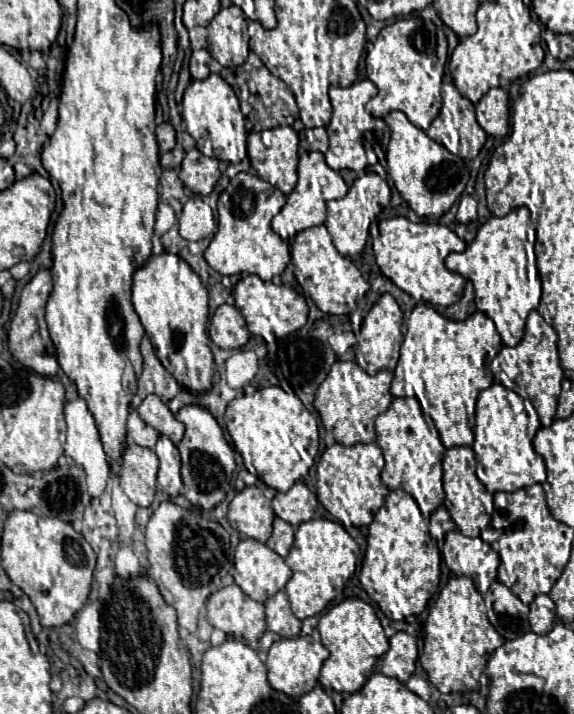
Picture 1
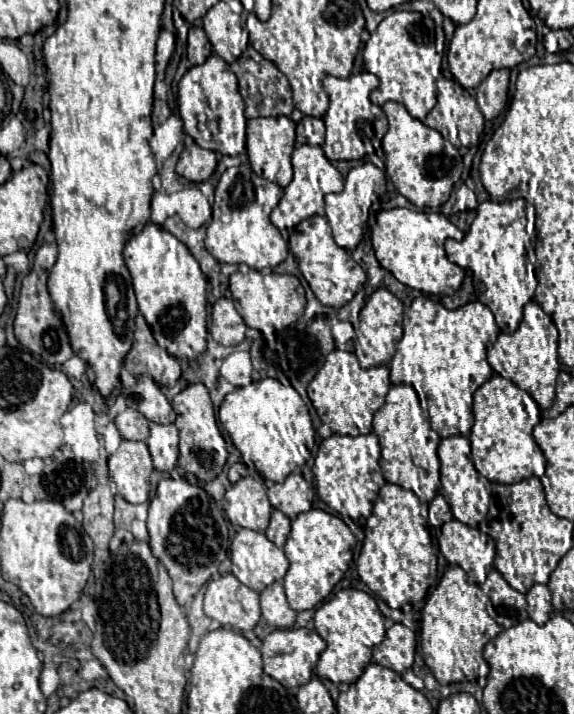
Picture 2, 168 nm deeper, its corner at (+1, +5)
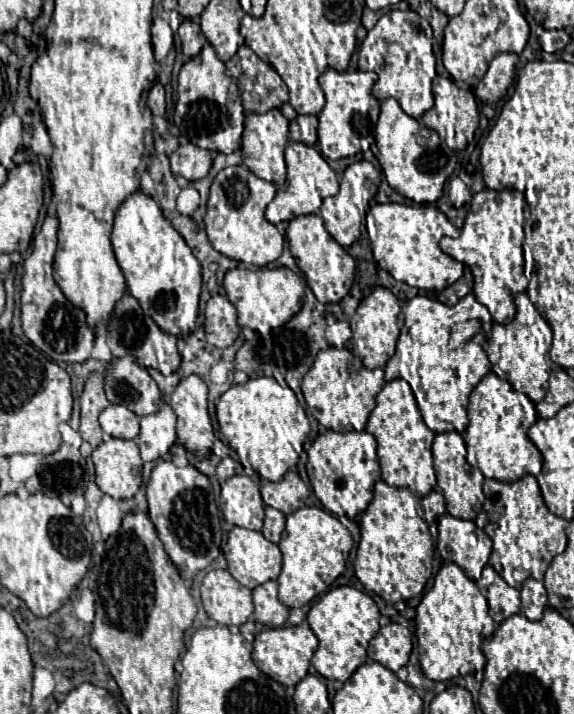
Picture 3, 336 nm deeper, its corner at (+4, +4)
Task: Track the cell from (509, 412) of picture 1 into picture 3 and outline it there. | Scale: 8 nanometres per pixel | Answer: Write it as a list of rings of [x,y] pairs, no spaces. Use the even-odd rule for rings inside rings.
[[[487,373],[483,381],[473,389],[469,397],[469,427],[463,435],[465,445],[467,445],[467,461],[471,467],[477,467],[487,479],[497,479],[497,481],[517,481],[519,477],[525,475],[539,475],[542,471],[542,455],[539,449],[531,443],[527,435],[528,429],[537,421],[538,415],[533,403],[525,393],[519,393],[511,389],[511,385],[505,379],[499,379],[495,373]]]

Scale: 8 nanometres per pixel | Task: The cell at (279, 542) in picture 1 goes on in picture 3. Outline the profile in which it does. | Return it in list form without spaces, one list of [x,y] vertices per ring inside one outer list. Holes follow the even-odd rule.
[[[273,507],[265,509],[265,525],[261,529],[261,533],[271,541],[271,543],[279,543],[281,533],[285,529],[285,515]]]

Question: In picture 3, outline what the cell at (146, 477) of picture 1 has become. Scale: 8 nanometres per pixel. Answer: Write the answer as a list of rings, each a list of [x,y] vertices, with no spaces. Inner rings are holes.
[[[107,439],[93,451],[95,483],[113,499],[133,499],[141,487],[143,461],[135,441]]]

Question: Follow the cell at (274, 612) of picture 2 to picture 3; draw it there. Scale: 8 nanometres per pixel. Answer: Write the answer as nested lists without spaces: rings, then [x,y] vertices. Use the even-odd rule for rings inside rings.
[[[267,581],[253,589],[255,619],[265,627],[281,627],[289,617],[289,609],[277,597],[277,581]]]

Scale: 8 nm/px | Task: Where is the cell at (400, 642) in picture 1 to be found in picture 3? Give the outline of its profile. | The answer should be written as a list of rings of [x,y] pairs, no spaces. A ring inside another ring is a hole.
[[[389,623],[381,627],[381,631],[377,633],[377,639],[375,637],[371,639],[367,653],[369,653],[369,659],[373,661],[377,659],[383,667],[397,671],[399,667],[407,665],[411,647],[413,643],[411,643],[409,629],[399,623]]]

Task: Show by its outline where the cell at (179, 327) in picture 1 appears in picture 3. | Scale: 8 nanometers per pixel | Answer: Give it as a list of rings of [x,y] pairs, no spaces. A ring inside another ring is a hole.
[[[137,191],[117,209],[111,243],[119,267],[127,279],[129,293],[139,301],[147,317],[151,317],[163,333],[185,339],[195,331],[201,293],[201,265],[191,249],[163,217],[159,205]]]

